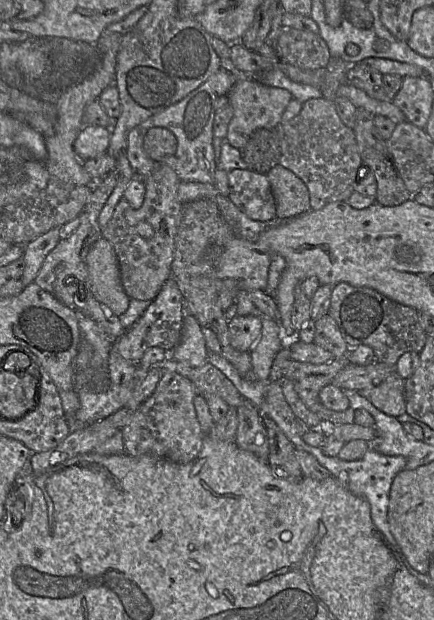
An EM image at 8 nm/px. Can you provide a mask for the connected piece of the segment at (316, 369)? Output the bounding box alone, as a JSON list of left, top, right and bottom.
[283,356,354,424]

